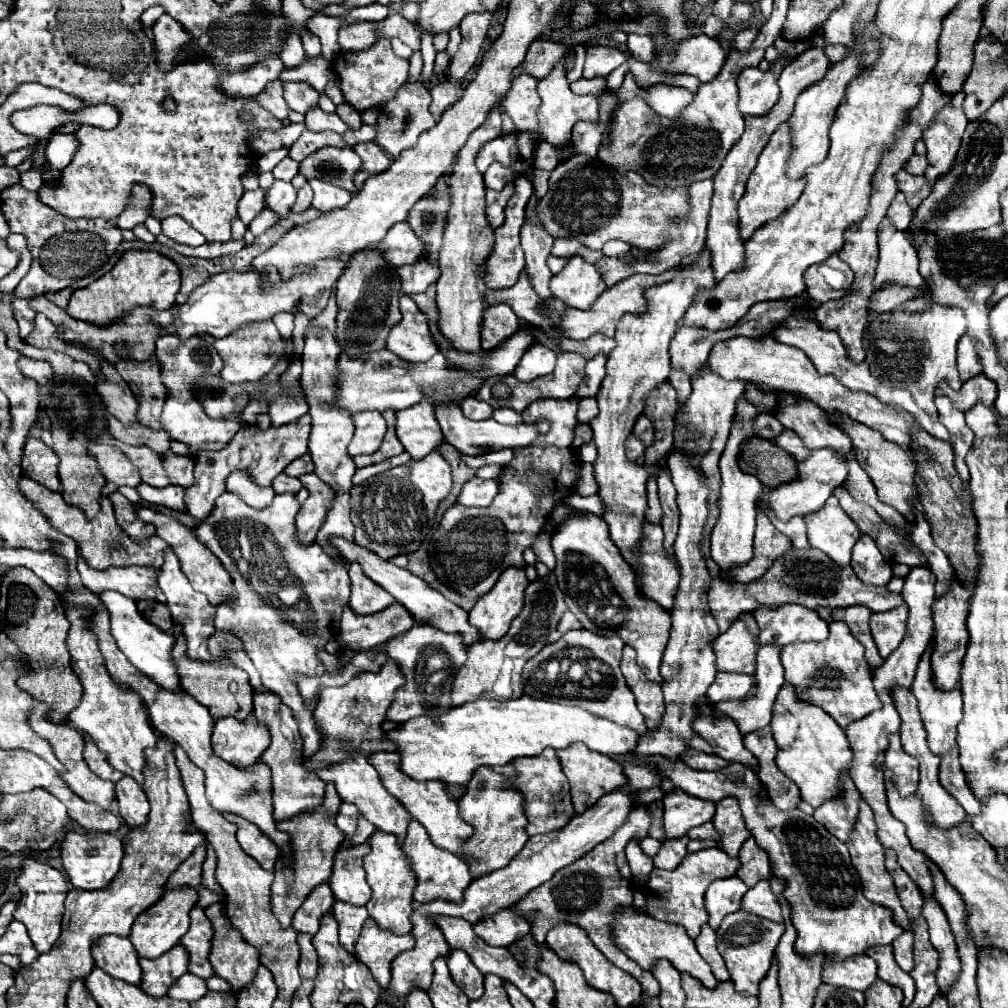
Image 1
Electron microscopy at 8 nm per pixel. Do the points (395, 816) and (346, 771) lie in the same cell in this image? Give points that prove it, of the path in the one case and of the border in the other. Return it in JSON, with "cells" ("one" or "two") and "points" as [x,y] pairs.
{"cells":"one","points":[[382,809]]}

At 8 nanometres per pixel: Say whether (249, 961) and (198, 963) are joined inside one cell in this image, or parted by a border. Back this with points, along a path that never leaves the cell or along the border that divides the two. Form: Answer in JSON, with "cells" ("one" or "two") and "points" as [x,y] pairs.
{"cells":"two","points":[[204,909],[205,916],[211,921],[213,927],[209,962],[212,964],[214,975]]}

